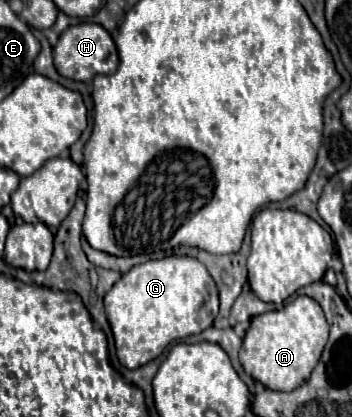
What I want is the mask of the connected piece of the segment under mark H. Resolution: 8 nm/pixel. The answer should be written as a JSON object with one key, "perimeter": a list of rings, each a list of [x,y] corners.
{"perimeter":[[[80,23],[80,25],[72,25],[68,27],[56,47],[54,47],[54,67],[60,75],[74,79],[74,81],[92,81],[94,75],[98,73],[116,73],[118,67],[118,51],[116,45],[110,37],[110,33],[96,23]]]}

